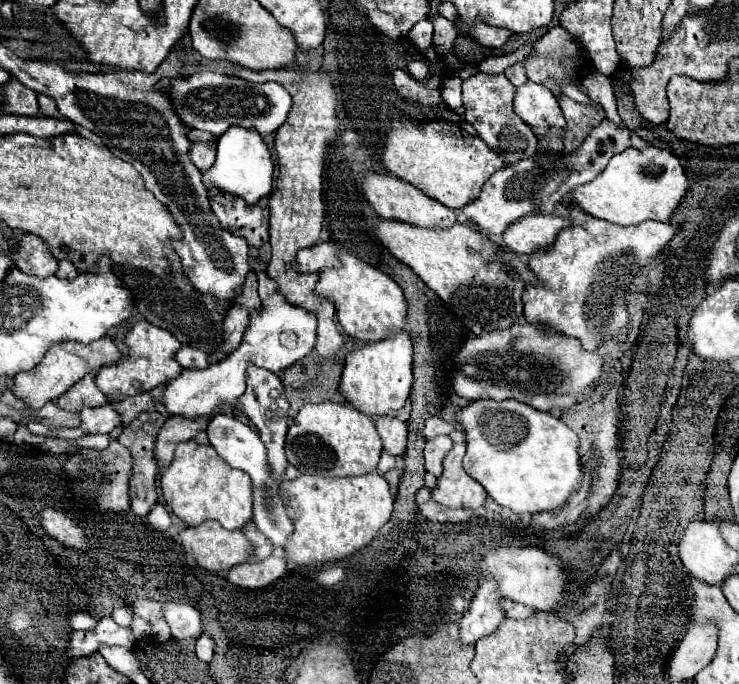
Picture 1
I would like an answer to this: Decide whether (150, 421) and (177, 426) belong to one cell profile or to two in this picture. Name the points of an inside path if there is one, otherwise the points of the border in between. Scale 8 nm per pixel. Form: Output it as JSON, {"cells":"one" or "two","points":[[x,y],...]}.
{"cells":"two","points":[[160,470],[158,468],[157,460],[155,459],[154,450],[158,432],[163,428],[166,418]]}

